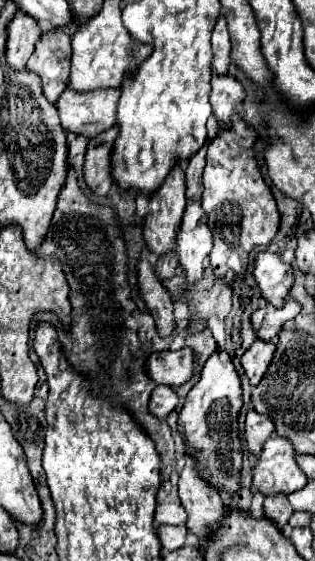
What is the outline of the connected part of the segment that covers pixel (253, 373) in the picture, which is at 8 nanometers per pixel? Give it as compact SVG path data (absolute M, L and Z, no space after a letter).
M255 340L253 346L243 354L241 364L245 368L247 378L251 380L251 386L257 386L257 382L261 382L269 364L273 362L273 356L275 356L275 344L263 340Z

